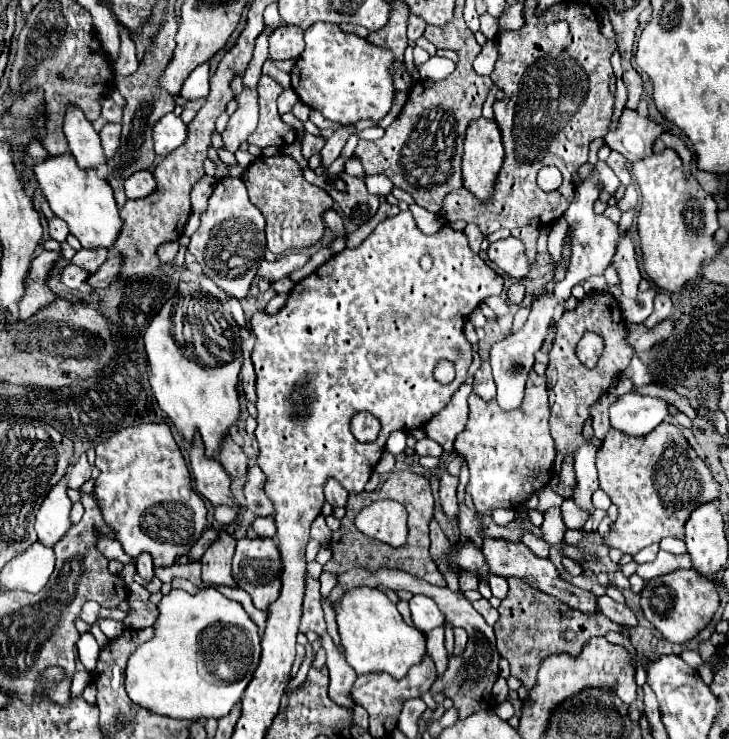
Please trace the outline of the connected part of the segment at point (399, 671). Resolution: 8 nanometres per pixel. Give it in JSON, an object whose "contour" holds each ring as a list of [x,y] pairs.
{"contour":[[[362,586],[346,592],[346,596],[336,604],[336,622],[346,662],[356,670],[356,674],[388,672],[394,678],[402,678],[426,654],[424,634],[408,626],[396,604],[378,588]]]}

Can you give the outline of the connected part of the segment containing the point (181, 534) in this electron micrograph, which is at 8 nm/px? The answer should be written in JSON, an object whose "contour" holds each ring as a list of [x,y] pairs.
{"contour":[[[166,424],[122,428],[110,440],[96,446],[96,466],[100,468],[100,476],[96,478],[92,492],[98,496],[106,524],[114,528],[116,540],[122,544],[128,556],[136,558],[140,552],[148,552],[154,558],[154,566],[172,566],[176,556],[188,554],[192,544],[206,528],[206,506],[192,488],[192,478],[184,456],[180,454],[178,444]]]}

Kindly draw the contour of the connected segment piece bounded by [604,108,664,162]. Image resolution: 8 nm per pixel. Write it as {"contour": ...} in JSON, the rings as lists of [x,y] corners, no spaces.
{"contour":[[[624,108],[618,128],[610,130],[604,142],[620,152],[628,162],[636,162],[652,154],[654,140],[664,132],[664,126],[648,116],[640,116],[636,110]]]}

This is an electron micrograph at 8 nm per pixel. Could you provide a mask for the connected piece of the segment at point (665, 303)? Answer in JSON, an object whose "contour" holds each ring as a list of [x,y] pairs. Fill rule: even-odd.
{"contour":[[[658,292],[656,294],[656,300],[654,300],[654,312],[646,318],[646,326],[648,328],[654,328],[654,324],[656,322],[660,322],[660,320],[664,320],[664,318],[670,318],[670,314],[672,314],[672,300],[670,300],[670,294],[668,292]]]}

